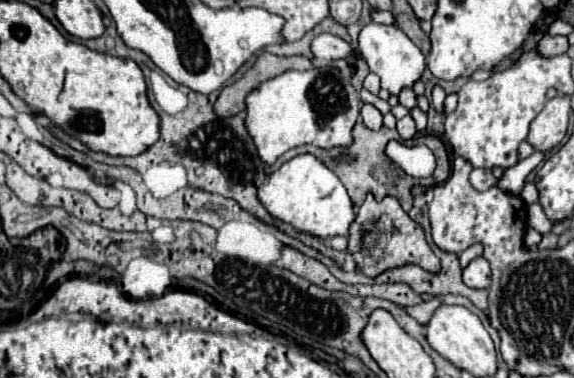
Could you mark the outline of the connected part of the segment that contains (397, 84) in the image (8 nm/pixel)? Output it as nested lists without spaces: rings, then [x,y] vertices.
[[[367,24],[359,34],[359,50],[369,64],[369,70],[381,78],[381,88],[389,90],[393,96],[399,96],[403,88],[413,88],[425,72],[425,54],[397,26]]]

